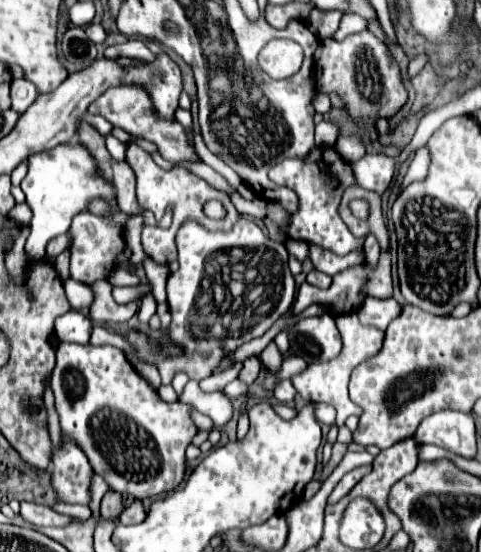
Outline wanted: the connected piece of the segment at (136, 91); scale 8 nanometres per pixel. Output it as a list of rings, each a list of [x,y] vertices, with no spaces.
[[[115,87],[109,89],[107,93],[103,93],[99,99],[95,99],[95,103],[91,103],[89,107],[91,115],[101,115],[105,117],[111,125],[121,127],[123,131],[131,133],[131,135],[139,135],[143,139],[149,139],[153,143],[157,143],[159,153],[169,159],[173,165],[183,163],[183,161],[201,161],[193,149],[193,145],[187,141],[187,133],[185,129],[177,123],[177,121],[163,121],[155,115],[155,109],[151,107],[151,99],[149,95],[141,89],[141,87]]]

